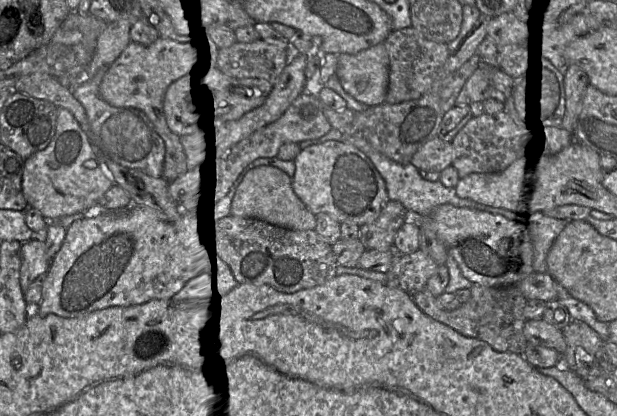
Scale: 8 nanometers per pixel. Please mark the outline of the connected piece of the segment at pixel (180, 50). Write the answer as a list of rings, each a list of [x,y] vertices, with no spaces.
[[[159,36],[152,44],[144,46],[131,41],[120,55],[111,63],[99,86],[100,97],[114,107],[131,107],[141,110],[153,124],[163,140],[165,155],[162,177],[171,181],[180,175],[186,165],[182,164],[178,139],[167,126],[163,114],[163,97],[170,81],[181,72],[189,69],[205,68],[205,61],[188,45]]]

